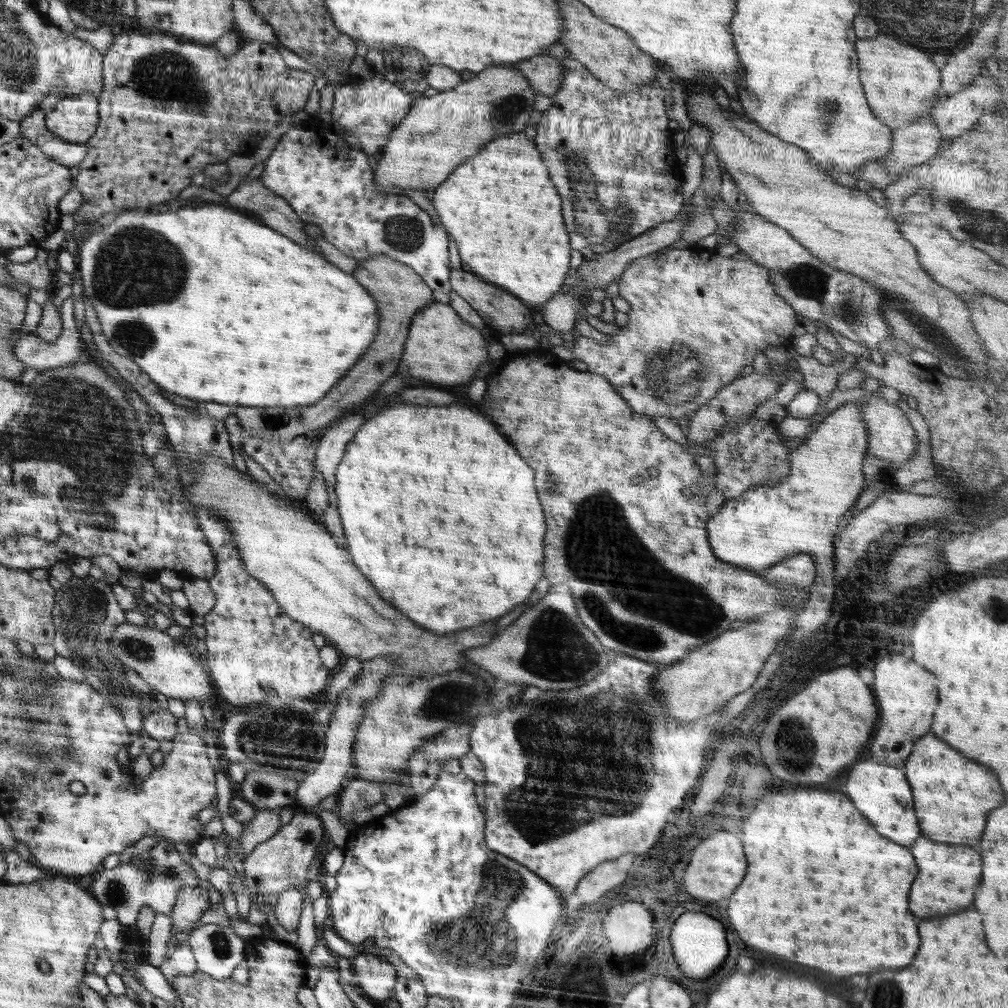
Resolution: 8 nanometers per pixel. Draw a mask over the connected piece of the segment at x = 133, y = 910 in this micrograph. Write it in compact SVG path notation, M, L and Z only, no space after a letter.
M160 840L148 852L149 864L134 866L121 863L112 870L103 869L92 876L92 895L102 906L112 906L118 912L118 920L125 930L135 930L137 915L142 907L152 907L155 913L169 914L182 887L198 887L197 875L185 862L170 841Z

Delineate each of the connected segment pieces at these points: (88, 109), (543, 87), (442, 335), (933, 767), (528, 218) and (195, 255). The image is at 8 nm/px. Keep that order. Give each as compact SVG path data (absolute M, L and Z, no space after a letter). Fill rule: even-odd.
M92 93L60 98L52 112L45 115L46 128L62 140L85 143L97 132L98 101Z
M539 54L516 65L529 80L536 94L550 97L558 92L563 79L563 66L559 59Z
M434 301L413 316L397 376L409 378L418 386L430 386L432 382L434 386L468 383L474 380L475 372L483 364L489 366L491 363L487 351L488 334L460 319L450 304Z
M926 734L914 744L906 762L906 780L914 792L914 810L920 822L920 834L936 842L976 846L990 810L1004 804L1004 796L992 790L990 770L966 760L958 750L950 748L934 734Z
M524 131L522 134L512 134L512 136L506 136L506 138L498 138L494 140L492 144L486 144L486 148L476 154L474 158L468 158L462 166L458 166L438 188L435 188L433 192L433 205L436 209L436 214L440 216L442 226L448 228L448 234L454 238L454 242L458 242L458 252L460 252L460 258L480 276L484 278L486 283L494 282L498 284L501 289L506 288L506 292L516 297L517 300L524 302L526 305L538 305L545 304L554 297L558 292L562 290L564 285L564 279L566 273L571 271L571 246L568 246L568 234L566 230L562 228L564 226L564 220L562 220L562 210L560 210L560 196L554 188L554 184L550 182L548 178L548 172L546 172L546 166L542 164L542 158L534 146L534 140L528 138Z
M223 204L197 206L196 208L176 208L174 212L160 213L151 210L140 213L126 210L119 214L110 226L104 226L97 234L84 238L78 254L77 270L84 285L83 298L97 311L102 334L118 355L132 359L152 381L167 391L194 400L212 400L220 404L238 404L237 407L291 407L311 405L324 398L330 388L344 376L344 372L360 358L360 354L370 346L378 330L377 306L370 293L340 268L322 260L318 254L294 244L286 236L274 232L268 226L246 220L244 215L226 209ZM152 304L152 310L132 310L130 306Z

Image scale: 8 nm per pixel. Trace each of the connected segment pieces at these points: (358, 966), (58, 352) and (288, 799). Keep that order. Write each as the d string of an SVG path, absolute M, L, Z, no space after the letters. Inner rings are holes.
M362 952L351 961L354 983L364 996L374 1000L393 997L397 972L392 963L370 952Z
M70 298L62 304L63 331L56 341L46 342L35 333L29 333L15 344L12 354L26 366L26 370L36 369L42 372L79 363L86 344L75 325L73 306L74 302Z
M247 772L244 782L240 784L240 794L257 810L282 809L295 801L299 778L284 778L280 774L264 774L264 772Z

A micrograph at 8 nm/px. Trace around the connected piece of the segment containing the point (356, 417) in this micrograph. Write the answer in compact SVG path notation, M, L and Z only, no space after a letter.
M348 411L330 424L326 433L319 440L313 464L324 477L328 491L328 503L334 508L338 507L335 491L336 467L340 464L348 443L365 421L364 415Z

